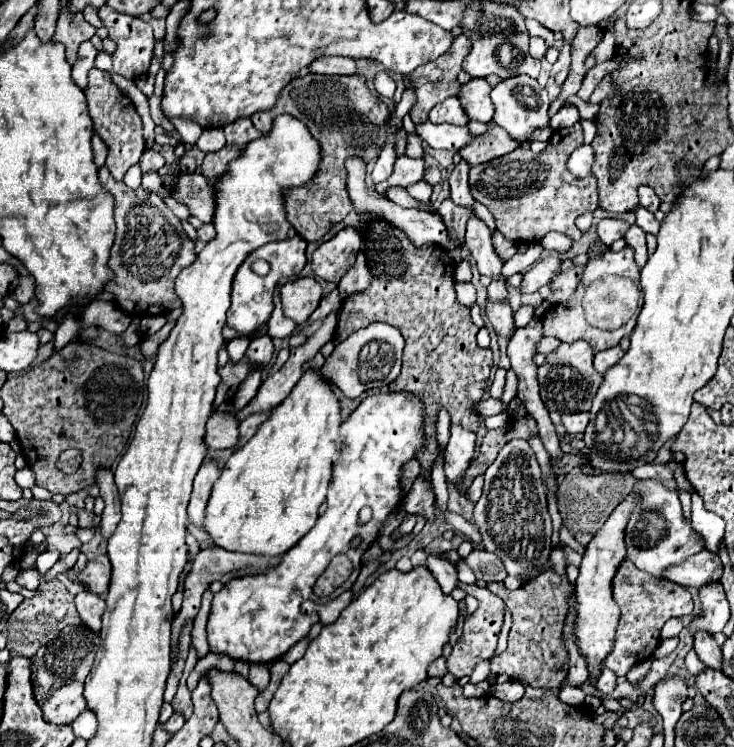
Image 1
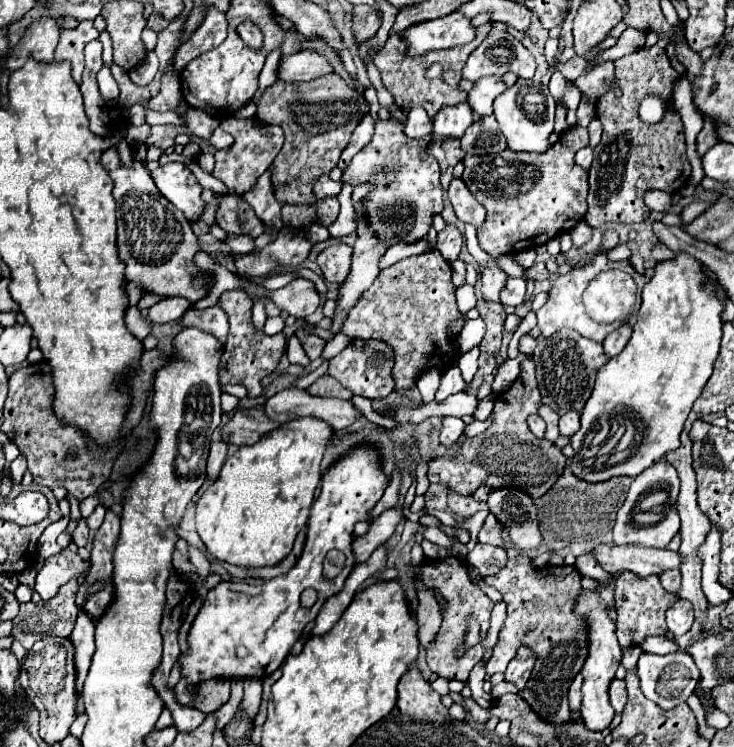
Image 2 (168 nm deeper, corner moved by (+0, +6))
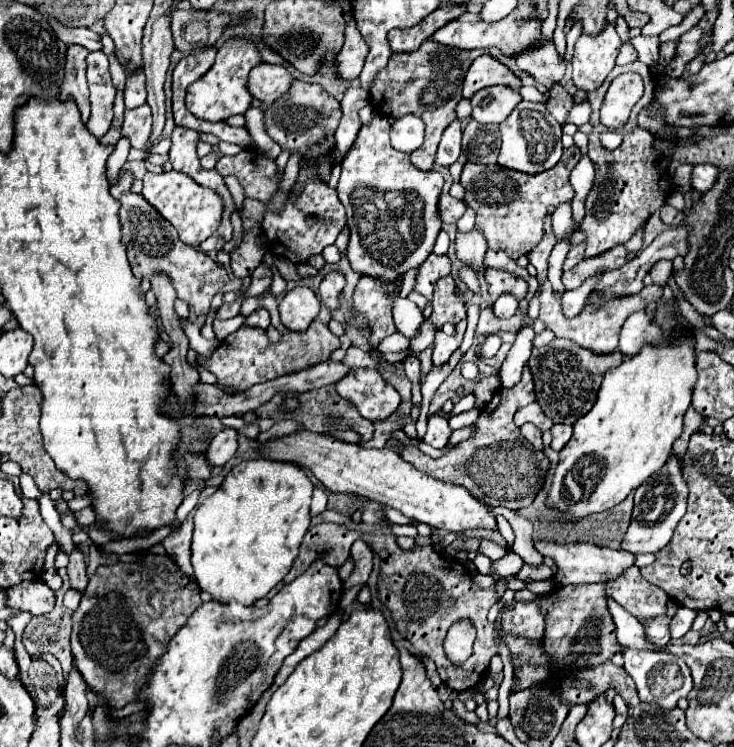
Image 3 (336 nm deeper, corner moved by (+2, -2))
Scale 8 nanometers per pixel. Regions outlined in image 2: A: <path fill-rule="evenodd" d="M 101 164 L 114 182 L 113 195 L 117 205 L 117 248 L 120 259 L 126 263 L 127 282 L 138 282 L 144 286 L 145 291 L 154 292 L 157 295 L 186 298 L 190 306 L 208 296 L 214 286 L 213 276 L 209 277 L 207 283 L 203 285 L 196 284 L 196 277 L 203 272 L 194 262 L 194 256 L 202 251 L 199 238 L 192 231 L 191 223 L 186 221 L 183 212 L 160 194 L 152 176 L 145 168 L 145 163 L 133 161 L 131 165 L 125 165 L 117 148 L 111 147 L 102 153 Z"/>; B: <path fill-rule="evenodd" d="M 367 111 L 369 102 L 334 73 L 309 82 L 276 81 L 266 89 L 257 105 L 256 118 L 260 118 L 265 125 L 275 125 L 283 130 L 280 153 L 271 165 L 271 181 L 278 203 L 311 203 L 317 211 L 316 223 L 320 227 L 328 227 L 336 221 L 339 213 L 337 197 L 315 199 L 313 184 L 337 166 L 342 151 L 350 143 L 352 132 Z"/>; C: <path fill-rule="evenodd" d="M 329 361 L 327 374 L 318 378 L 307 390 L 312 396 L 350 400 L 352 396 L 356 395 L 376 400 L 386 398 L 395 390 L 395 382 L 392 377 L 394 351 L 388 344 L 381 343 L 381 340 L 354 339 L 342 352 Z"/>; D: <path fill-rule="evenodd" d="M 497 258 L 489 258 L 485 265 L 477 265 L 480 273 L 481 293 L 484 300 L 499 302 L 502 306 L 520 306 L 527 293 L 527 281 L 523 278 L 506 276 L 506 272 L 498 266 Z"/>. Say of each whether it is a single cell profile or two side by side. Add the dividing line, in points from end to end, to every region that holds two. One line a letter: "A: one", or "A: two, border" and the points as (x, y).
A: one
B: one
C: two, border (327, 374), (331, 375), (354, 394)
D: two, border (509, 277), (498, 292), (499, 302)

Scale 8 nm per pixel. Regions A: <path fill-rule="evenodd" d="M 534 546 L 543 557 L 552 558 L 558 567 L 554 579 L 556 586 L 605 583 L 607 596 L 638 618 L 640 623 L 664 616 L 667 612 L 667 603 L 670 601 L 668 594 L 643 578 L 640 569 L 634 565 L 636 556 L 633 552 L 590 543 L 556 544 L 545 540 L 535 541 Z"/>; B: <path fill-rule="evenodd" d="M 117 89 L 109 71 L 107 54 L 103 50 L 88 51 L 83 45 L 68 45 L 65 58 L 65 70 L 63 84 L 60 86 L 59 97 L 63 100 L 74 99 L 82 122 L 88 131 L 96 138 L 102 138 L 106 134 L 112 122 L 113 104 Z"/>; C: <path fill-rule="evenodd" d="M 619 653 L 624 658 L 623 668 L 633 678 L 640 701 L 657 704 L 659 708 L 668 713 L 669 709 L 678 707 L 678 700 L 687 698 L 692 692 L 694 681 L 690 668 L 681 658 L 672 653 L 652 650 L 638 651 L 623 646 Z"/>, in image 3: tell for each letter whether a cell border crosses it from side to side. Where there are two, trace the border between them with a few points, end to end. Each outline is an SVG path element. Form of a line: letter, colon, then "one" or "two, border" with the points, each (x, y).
A: two, border (634, 565), (630, 566), (617, 579), (613, 579), (606, 586)
B: two, border (89, 51), (85, 58), (90, 109), (86, 123)
C: one

